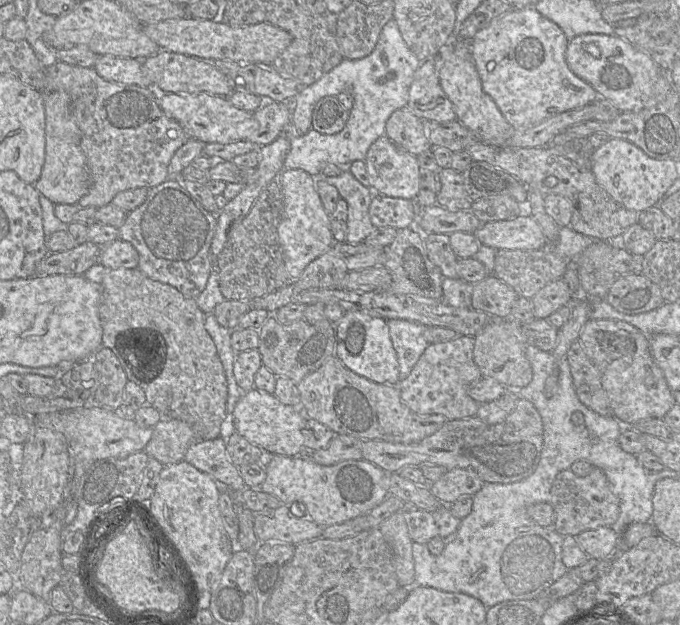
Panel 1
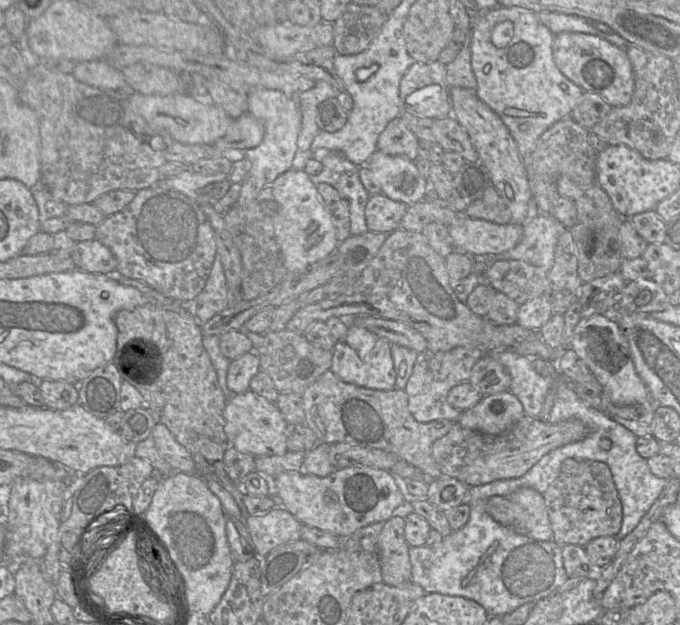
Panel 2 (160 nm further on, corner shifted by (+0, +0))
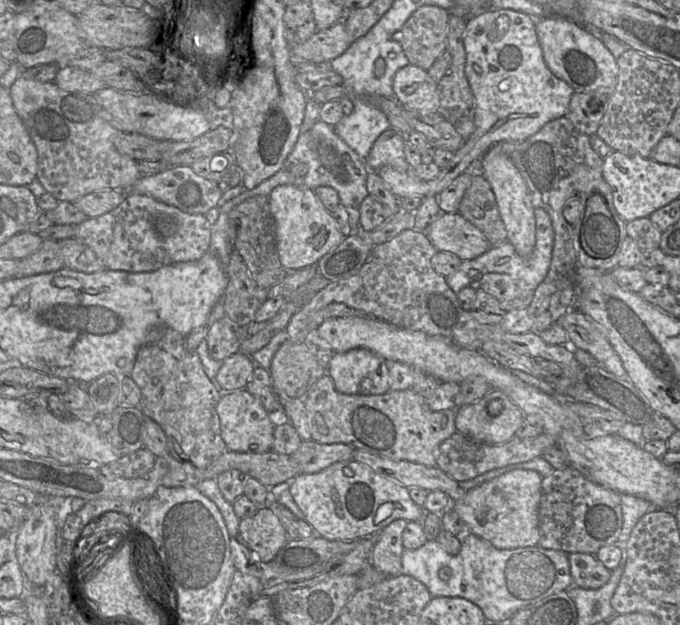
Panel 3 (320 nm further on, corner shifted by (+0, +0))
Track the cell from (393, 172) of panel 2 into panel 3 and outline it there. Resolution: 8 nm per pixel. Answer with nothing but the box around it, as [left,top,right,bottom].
[377,9,575,198]

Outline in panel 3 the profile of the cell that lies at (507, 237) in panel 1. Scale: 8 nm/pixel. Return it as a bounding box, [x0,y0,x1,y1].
[426,212,491,261]

